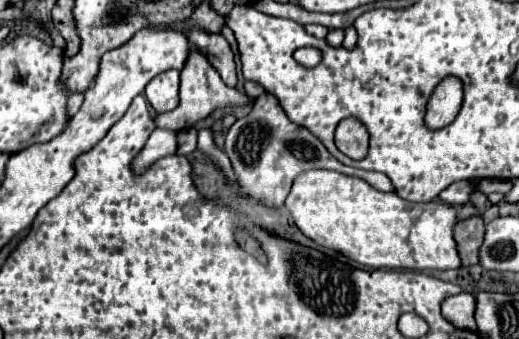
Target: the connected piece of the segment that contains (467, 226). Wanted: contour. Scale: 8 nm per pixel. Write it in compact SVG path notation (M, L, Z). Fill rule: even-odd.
M470 217L470 219L464 219L456 225L454 229L456 233L456 241L458 241L458 251L460 251L460 257L462 257L462 263L468 267L468 265L474 265L478 263L478 251L480 251L480 245L484 241L484 221L480 217Z

